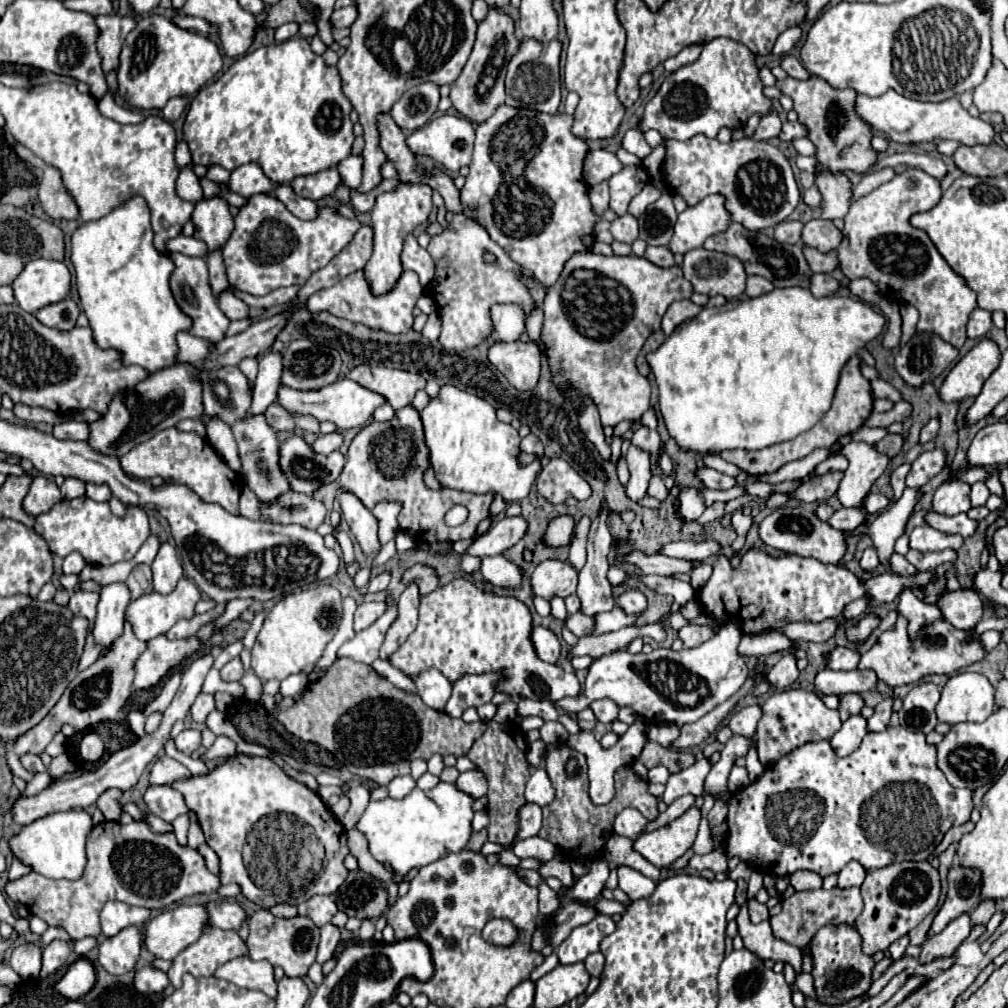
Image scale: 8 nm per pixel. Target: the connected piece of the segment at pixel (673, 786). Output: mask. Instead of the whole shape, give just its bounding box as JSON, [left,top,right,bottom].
[663,758,711,804]

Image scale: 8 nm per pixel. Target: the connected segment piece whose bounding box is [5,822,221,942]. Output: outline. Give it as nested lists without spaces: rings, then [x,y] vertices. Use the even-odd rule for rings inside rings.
[[[101,822],[87,838],[87,864],[81,878],[51,880],[31,872],[7,882],[5,892],[49,926],[65,928],[71,942],[77,942],[85,936],[97,938],[101,934],[99,914],[109,900],[161,910],[193,894],[211,894],[219,886],[219,878],[207,870],[203,856],[191,846],[181,846],[173,832],[157,834],[147,822]]]

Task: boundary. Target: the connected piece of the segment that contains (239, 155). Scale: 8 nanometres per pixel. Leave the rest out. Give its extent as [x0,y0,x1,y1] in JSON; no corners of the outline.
[183,38,355,184]

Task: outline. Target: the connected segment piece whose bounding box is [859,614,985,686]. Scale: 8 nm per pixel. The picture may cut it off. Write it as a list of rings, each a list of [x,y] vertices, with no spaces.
[[[899,614],[897,622],[889,630],[885,630],[865,654],[861,654],[859,670],[865,670],[865,668],[875,670],[879,680],[883,680],[889,686],[911,684],[927,674],[953,674],[961,668],[967,668],[973,662],[983,660],[985,648],[981,640],[973,638],[971,642],[967,642],[967,638],[971,638],[973,634],[975,634],[975,628],[959,630],[941,618],[931,624],[925,624],[919,630],[917,638],[911,638],[907,630],[907,618]]]

